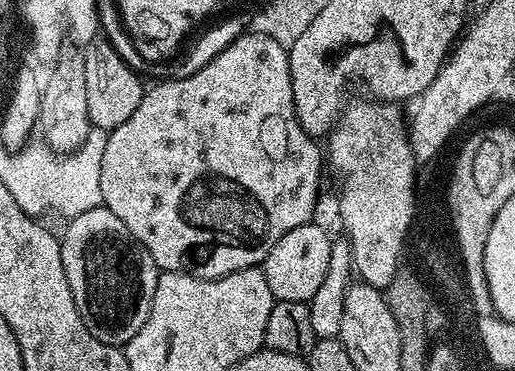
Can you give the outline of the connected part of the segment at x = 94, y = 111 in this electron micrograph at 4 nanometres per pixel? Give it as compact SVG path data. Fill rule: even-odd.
M97 35L86 42L81 49L85 67L85 95L89 119L94 128L113 130L120 126L137 109L145 92L145 85L134 72L135 69L124 62L107 38Z

